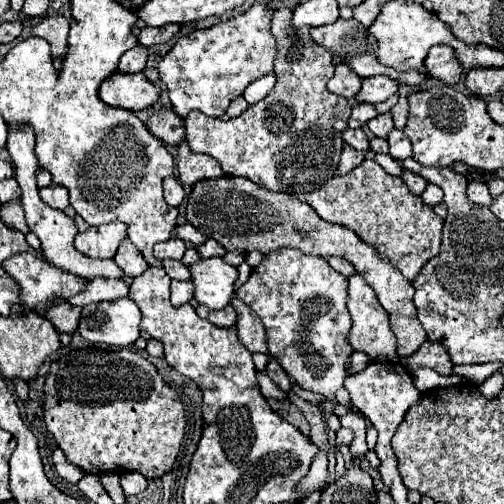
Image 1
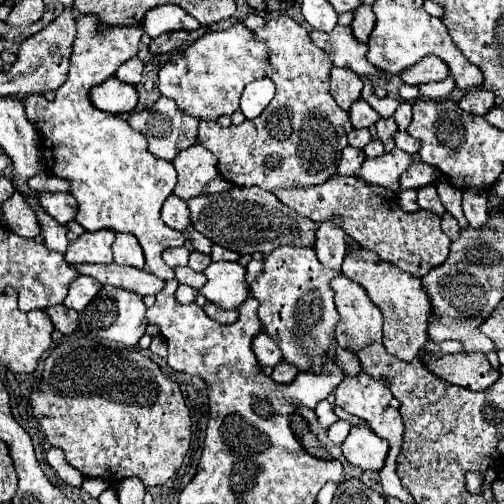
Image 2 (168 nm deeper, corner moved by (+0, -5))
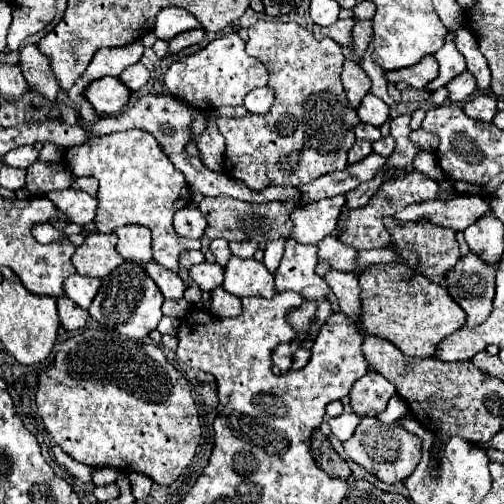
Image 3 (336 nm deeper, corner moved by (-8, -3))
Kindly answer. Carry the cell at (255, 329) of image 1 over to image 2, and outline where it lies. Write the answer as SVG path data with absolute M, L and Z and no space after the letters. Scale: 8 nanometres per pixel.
M258 333L252 341L252 349L256 353L256 359L260 365L268 365L274 367L276 363L282 361L282 353L280 347L276 345L276 341L272 337L268 337L266 333Z

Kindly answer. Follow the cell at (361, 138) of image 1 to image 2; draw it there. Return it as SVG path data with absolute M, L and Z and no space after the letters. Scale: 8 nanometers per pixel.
M352 129L350 133L348 133L348 143L352 145L352 147L358 147L358 149L362 149L366 143L370 141L370 133L368 133L368 129Z

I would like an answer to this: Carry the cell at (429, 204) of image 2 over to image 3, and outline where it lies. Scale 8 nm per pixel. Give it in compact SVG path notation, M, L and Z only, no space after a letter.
M408 171L404 177L394 177L388 179L386 183L382 183L380 189L376 191L376 195L368 201L368 205L360 207L360 209L350 209L346 213L344 219L344 229L338 231L338 237L342 243L348 243L352 247L360 247L360 249L378 249L378 247L388 247L390 243L390 231L384 227L382 219L388 215L394 215L396 211L412 205L412 203L422 203L422 201L430 201L436 199L438 195L438 183L434 179L430 179L428 175L420 173L420 171Z

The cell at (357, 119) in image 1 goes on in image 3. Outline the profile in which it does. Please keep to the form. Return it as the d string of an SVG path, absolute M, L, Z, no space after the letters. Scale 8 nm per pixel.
M368 93L364 99L362 99L362 105L358 107L358 117L362 123L370 123L370 125L376 125L380 127L390 115L390 107L378 99L376 95Z

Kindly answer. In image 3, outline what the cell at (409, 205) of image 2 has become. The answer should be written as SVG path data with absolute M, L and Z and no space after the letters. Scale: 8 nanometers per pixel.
M460 195L448 201L424 201L408 205L404 211L398 211L394 215L396 221L430 221L434 225L452 229L452 231L464 231L472 223L476 223L482 215L490 213L488 199L476 197L476 195Z

